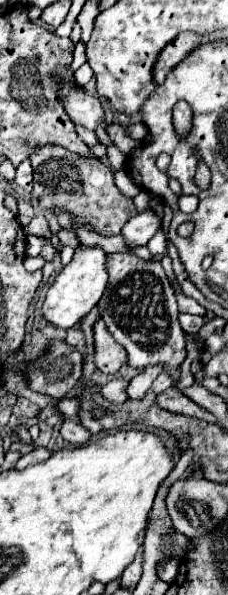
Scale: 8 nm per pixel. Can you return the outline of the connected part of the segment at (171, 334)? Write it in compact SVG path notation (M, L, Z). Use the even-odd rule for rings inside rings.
M113 253L107 259L107 269L109 285L97 307L109 333L125 347L127 365L135 371L149 365L177 369L187 357L187 333L179 325L177 299L163 265L159 261L137 259L131 253Z

